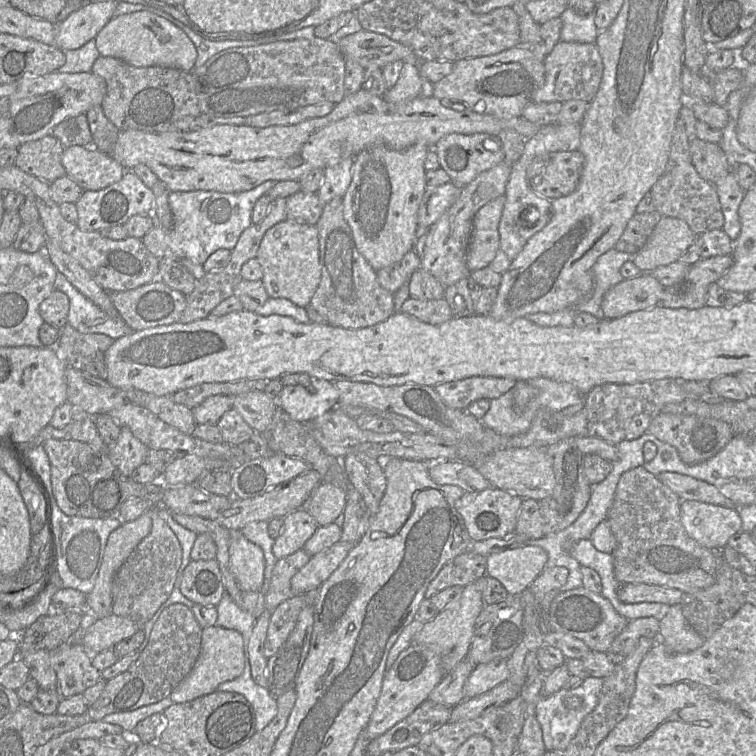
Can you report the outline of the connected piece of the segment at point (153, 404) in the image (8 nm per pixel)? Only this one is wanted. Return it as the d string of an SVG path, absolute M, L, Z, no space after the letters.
M147 393L145 407L162 421L184 434L192 435L197 426L192 409L174 402L171 396L157 396Z

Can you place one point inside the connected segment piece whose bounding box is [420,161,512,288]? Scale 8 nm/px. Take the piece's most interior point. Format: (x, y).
(444, 256)

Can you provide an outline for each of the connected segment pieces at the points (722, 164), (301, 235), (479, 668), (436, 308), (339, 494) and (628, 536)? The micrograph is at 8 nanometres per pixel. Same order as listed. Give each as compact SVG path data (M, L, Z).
M696 138L690 142L690 155L699 176L711 183L721 180L733 169L725 152L716 143Z
M286 219L264 234L255 257L262 269L263 285L272 298L286 298L306 308L320 283L319 236L316 225L300 224Z
M507 659L478 664L465 682L464 698L470 699L481 695L506 681L508 677Z
M409 297L402 304L400 311L431 325L440 325L453 318L450 306L444 297L437 300Z
M325 479L313 491L304 509L317 521L319 526L335 522L344 511L347 491Z
M643 467L630 469L621 475L606 518L616 539L616 547L611 555L614 575L620 584L646 583L693 593L715 582L719 552L701 546L687 535L681 523L680 504L680 498Z

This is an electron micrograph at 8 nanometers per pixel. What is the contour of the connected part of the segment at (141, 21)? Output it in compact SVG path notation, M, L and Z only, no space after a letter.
M147 11L114 16L95 37L98 52L134 67L167 67L191 72L197 58L194 43L170 21Z

